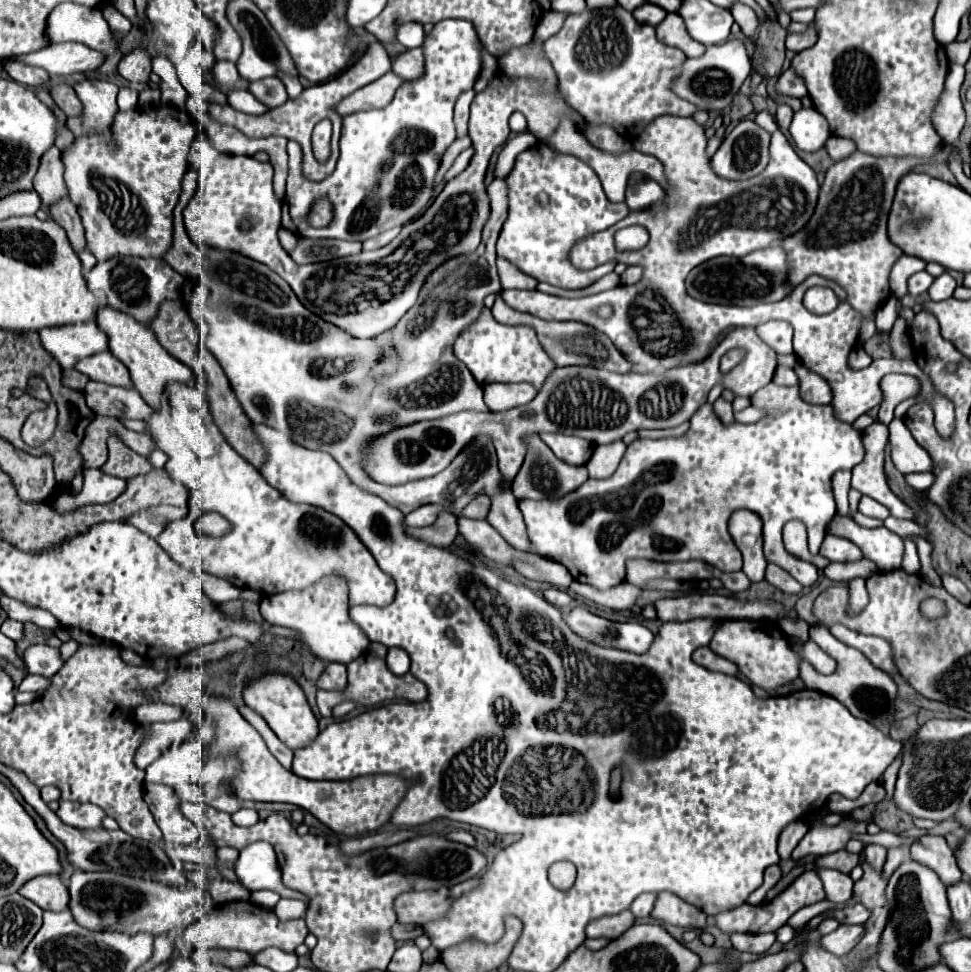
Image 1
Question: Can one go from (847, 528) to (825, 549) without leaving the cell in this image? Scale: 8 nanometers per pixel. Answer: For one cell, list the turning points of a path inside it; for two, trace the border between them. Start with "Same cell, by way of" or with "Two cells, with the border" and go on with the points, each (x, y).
Two cells, with the border (827, 534), (839, 536), (845, 539), (850, 539), (854, 544), (856, 544), (856, 546), (858, 546), (858, 548), (860, 548), (863, 557)

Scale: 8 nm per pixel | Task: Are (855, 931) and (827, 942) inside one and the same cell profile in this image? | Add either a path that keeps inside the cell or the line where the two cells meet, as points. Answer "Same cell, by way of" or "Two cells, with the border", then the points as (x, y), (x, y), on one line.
Same cell, by way of (842, 941)

